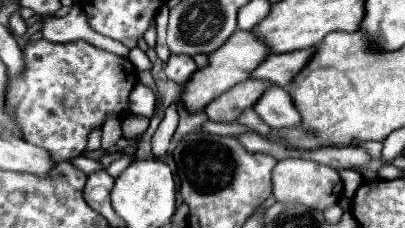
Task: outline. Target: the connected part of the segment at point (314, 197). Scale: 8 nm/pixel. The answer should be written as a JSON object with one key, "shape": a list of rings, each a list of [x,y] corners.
{"shape":[[[306,159],[278,161],[272,171],[272,183],[274,183],[276,201],[286,203],[288,207],[306,205],[310,209],[324,211],[326,207],[338,203],[343,197],[343,184],[338,173],[332,167],[320,165],[316,161],[306,161]]]}

